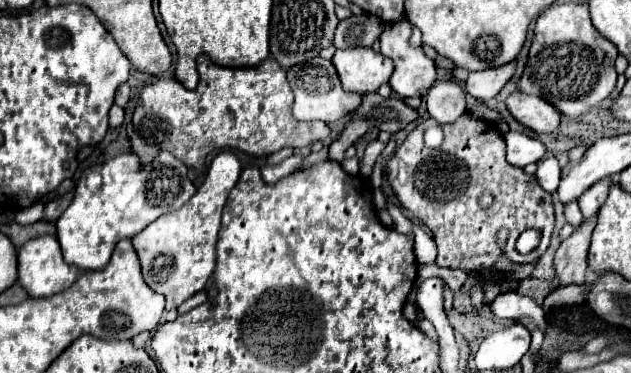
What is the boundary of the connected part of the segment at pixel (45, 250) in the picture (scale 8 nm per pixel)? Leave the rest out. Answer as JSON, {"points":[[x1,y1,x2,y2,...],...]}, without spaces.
{"points":[[42,235,30,239,18,251,18,283,30,293,30,297,50,297,64,289,68,289,80,271,74,265,66,265,62,259,62,251,58,249,58,239,54,235]]}

